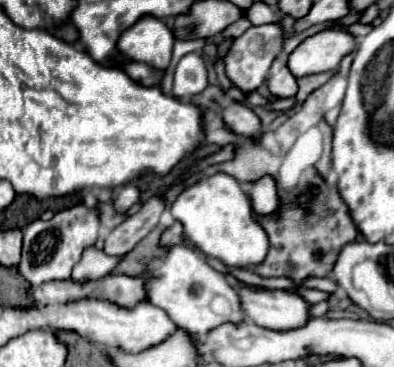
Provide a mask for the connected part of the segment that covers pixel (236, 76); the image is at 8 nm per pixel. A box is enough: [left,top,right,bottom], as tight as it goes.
[222,24,288,94]

